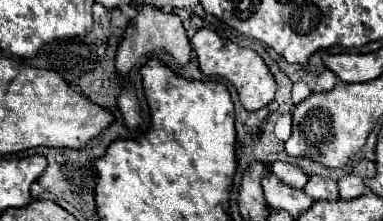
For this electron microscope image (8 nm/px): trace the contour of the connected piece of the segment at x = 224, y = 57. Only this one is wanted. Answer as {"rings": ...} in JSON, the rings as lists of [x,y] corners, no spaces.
{"rings":[[[199,29],[191,37],[191,45],[193,45],[195,57],[199,61],[201,73],[207,77],[223,77],[223,79],[231,81],[235,85],[235,89],[239,91],[241,105],[247,111],[257,111],[257,109],[265,107],[267,103],[271,103],[271,99],[275,97],[275,77],[269,71],[269,67],[265,65],[265,61],[253,49],[241,49],[239,45],[235,45],[227,39],[221,39],[211,29]]]}

